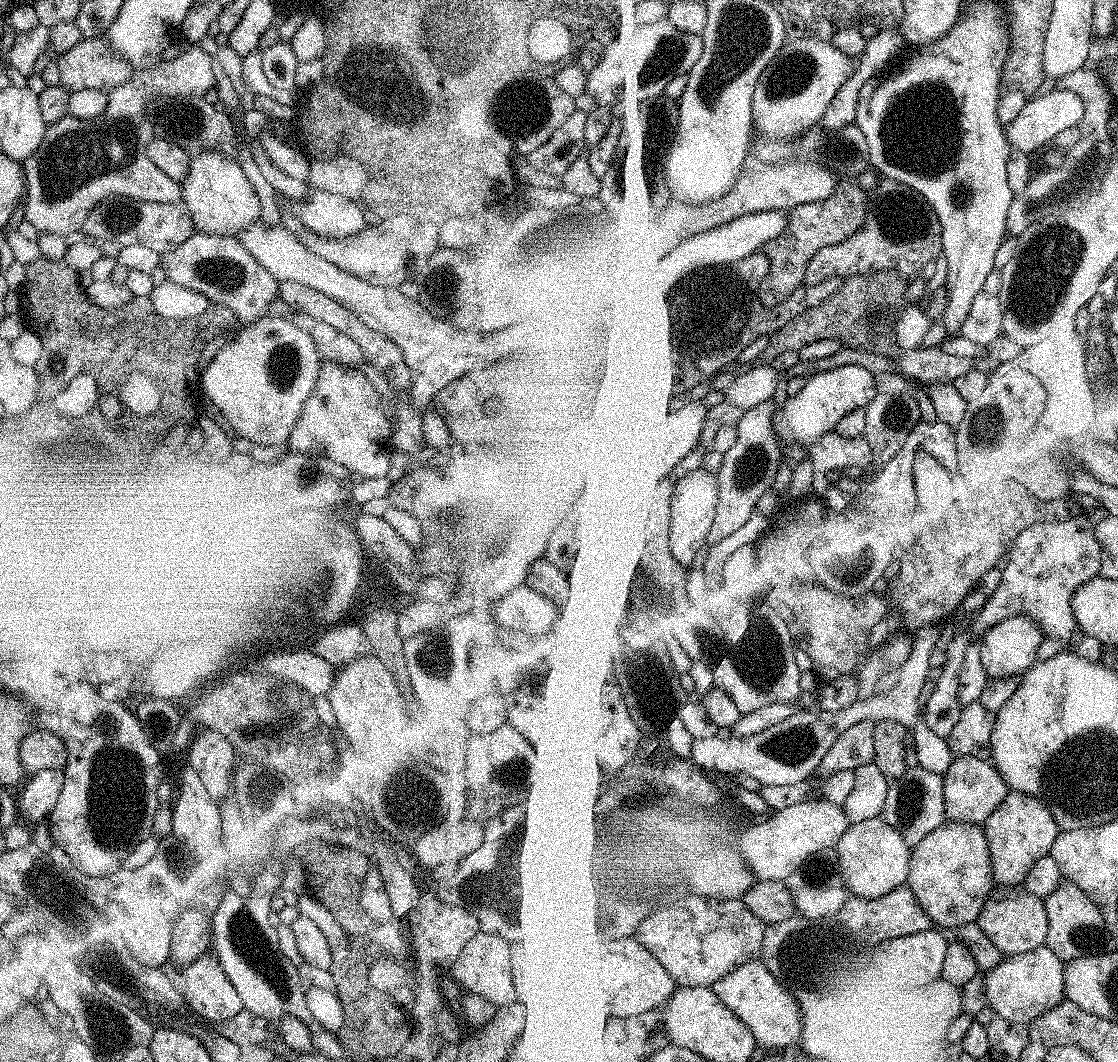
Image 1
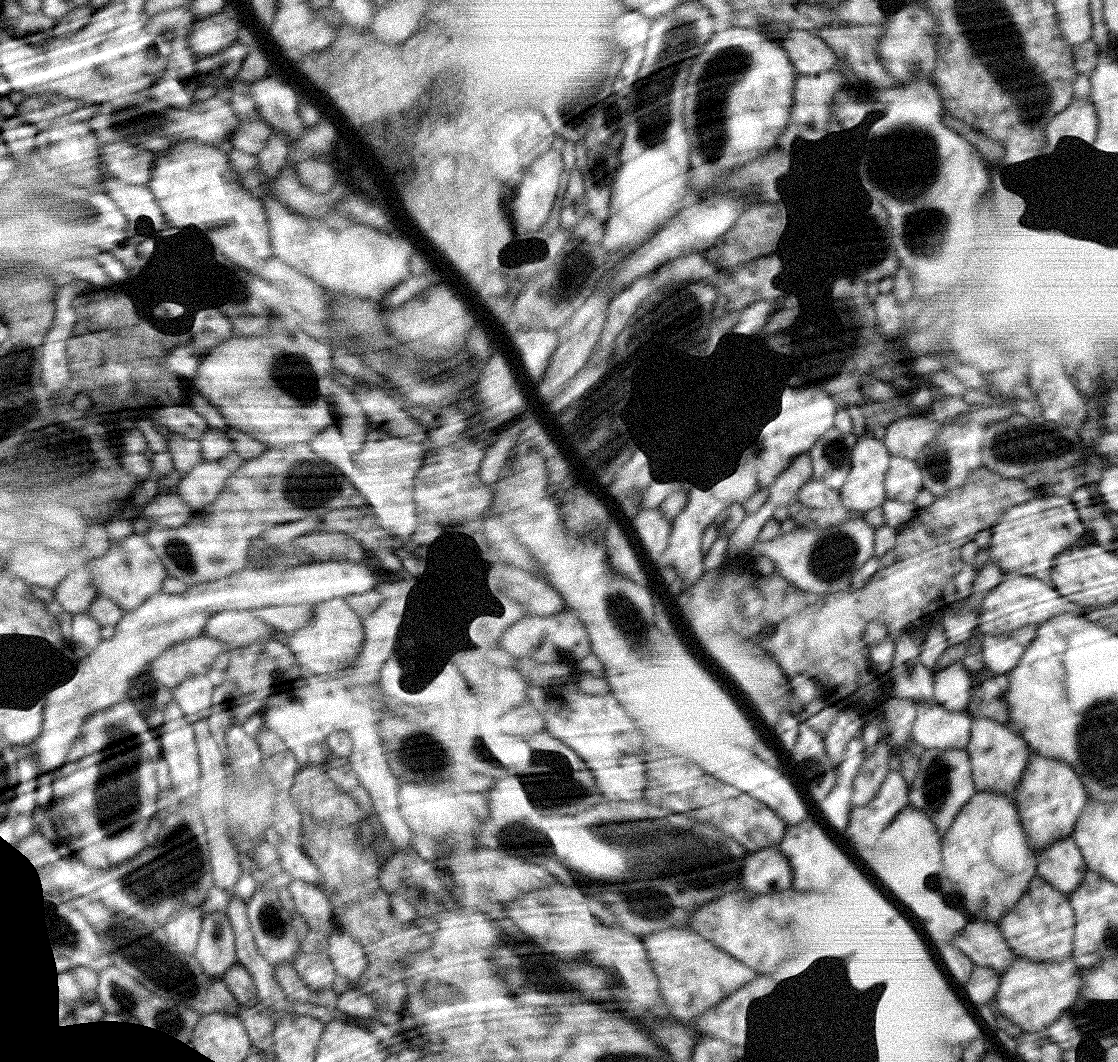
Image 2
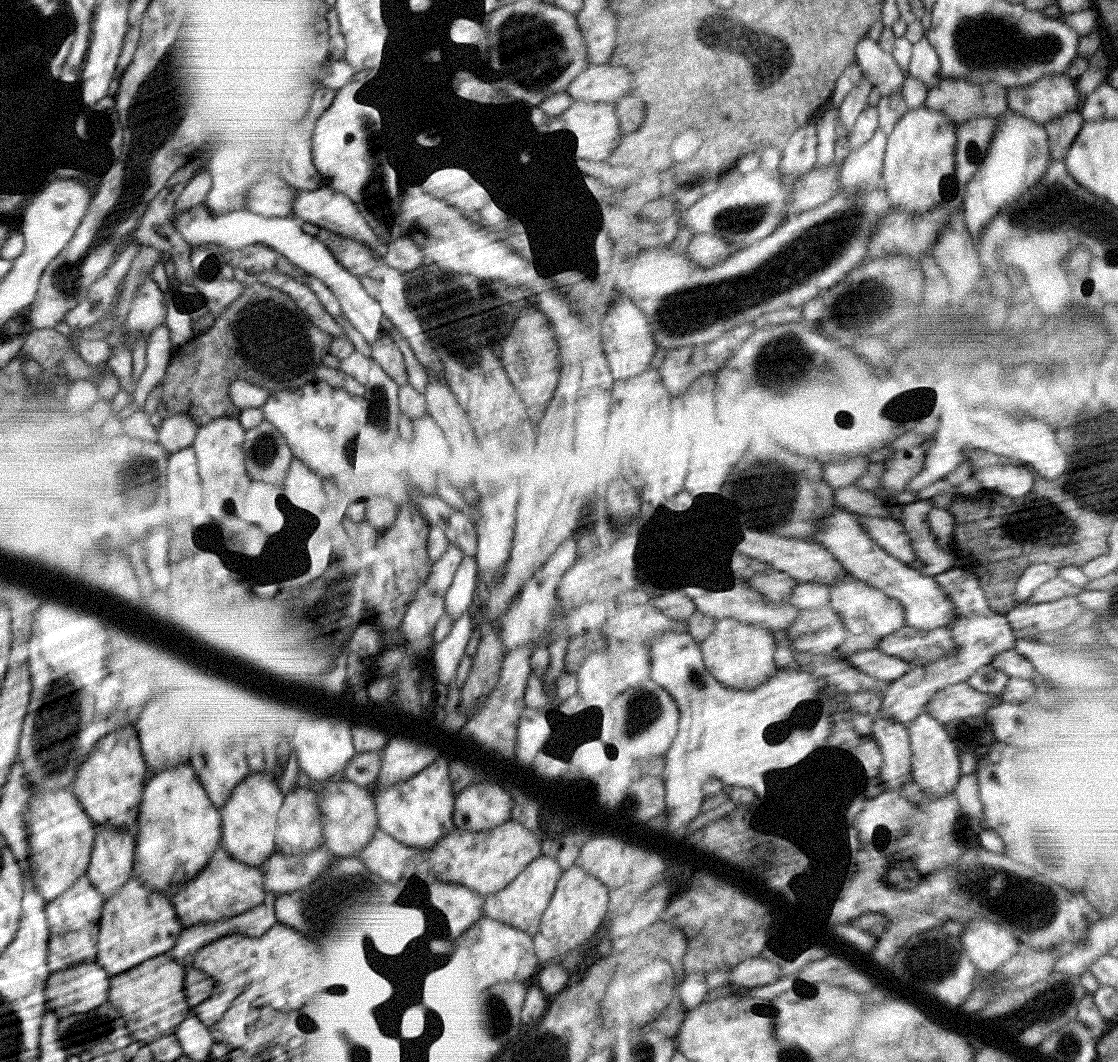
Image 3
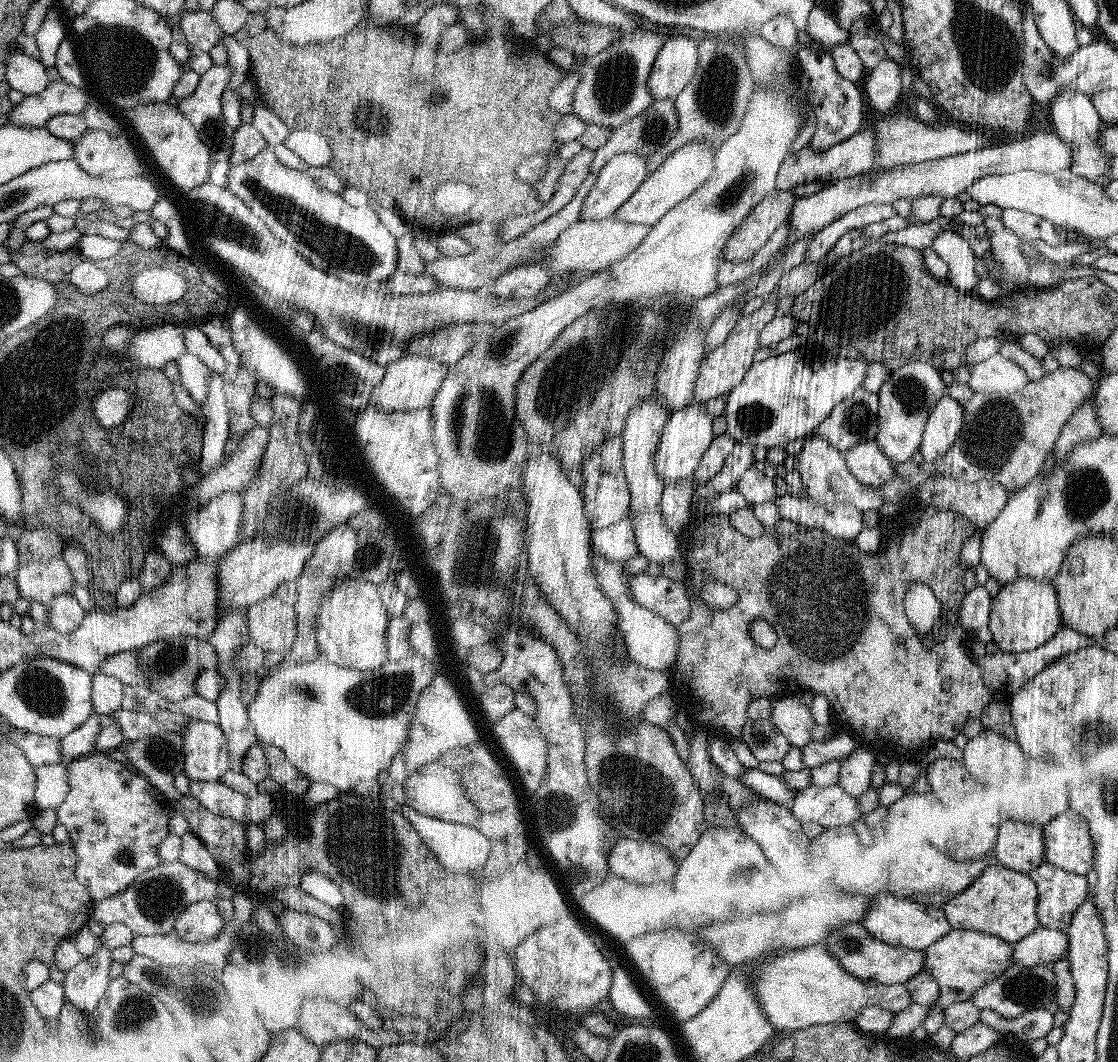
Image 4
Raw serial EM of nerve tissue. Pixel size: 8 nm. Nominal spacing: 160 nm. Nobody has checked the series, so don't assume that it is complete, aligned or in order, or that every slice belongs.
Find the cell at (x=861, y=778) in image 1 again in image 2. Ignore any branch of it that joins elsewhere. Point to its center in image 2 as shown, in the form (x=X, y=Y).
(x=866, y=825)

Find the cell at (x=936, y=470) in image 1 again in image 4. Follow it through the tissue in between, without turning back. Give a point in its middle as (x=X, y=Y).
(x=946, y=417)

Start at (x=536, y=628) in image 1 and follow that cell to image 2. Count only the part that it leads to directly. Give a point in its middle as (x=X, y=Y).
(x=557, y=639)

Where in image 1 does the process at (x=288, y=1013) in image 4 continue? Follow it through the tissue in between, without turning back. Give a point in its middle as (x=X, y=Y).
(x=202, y=987)

